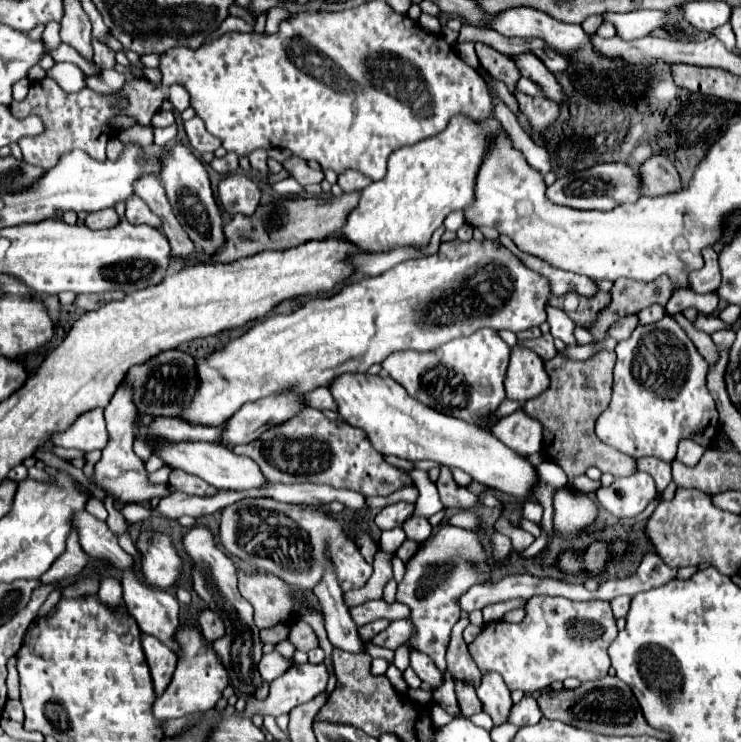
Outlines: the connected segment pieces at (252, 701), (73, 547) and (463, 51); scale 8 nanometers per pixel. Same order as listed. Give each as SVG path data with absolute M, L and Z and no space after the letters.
M294 664L286 674L270 684L270 694L264 702L250 696L246 712L242 716L252 718L256 712L262 716L288 714L298 704L310 702L314 696L322 694L326 690L328 678L330 674L324 664Z
M71 530L66 541L65 552L57 558L50 569L40 578L42 584L55 583L64 578L71 578L81 574L88 562L87 554L84 553L76 530Z
M466 42L466 44L458 44L456 46L456 52L458 52L458 56L466 62L466 64L470 64L472 68L476 68L478 70L478 56L476 56L476 52L474 52L474 42Z

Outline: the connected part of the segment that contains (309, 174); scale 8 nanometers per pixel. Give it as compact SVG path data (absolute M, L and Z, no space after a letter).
M290 156L282 166L284 166L284 170L288 174L292 172L292 178L296 182L300 182L302 186L306 186L306 184L320 184L320 180L324 178L324 174L320 170L312 170L308 166L308 162L298 158L298 156Z

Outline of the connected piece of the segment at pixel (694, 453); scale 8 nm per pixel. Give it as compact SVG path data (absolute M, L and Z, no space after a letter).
M684 438L684 440L678 442L678 456L676 456L676 458L678 458L682 464L686 464L686 466L696 466L698 460L702 458L702 454L704 454L704 448L702 448L698 442L694 442L694 440L690 440L690 438Z

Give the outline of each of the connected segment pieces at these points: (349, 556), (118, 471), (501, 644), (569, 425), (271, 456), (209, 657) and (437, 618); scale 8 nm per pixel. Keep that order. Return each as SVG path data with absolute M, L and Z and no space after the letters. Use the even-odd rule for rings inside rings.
M268 498L238 502L238 506L222 510L220 542L228 554L258 570L272 572L300 590L312 590L322 580L328 564L334 566L342 592L362 588L373 573L372 565L362 558L354 540L328 512L280 504ZM326 550L330 550L330 556L326 556Z
M120 382L110 404L104 408L106 428L108 428L110 436L108 436L108 444L102 450L102 458L94 468L94 480L92 482L96 486L100 486L102 490L112 492L122 502L144 502L144 500L152 500L154 496L170 494L166 484L152 486L148 482L148 472L144 468L144 462L132 450L132 442L134 442L134 434L136 434L136 428L134 428L136 416L138 416L138 408L134 404L134 388L128 386L126 382Z
M542 596L528 600L522 622L488 622L468 648L482 678L498 672L510 692L522 690L524 694L534 694L566 678L578 678L582 682L604 678L610 668L608 646L616 634L616 620L608 602L572 602Z
M600 352L586 362L572 362L568 358L554 356L544 362L550 376L550 386L538 398L524 404L524 410L544 424L544 454L546 460L556 462L564 468L568 480L584 474L590 466L610 472L614 478L630 476L636 472L636 460L606 446L598 440L594 426L598 416L606 410L612 394L612 370L616 364L614 352Z
M306 408L292 422L266 430L266 434L252 444L234 446L234 452L252 458L268 482L328 484L360 492L364 496L390 496L392 492L412 484L410 474L394 464L388 464L372 446L364 430L354 428L344 420L332 422L316 408Z
M186 624L180 626L176 638L180 644L176 672L166 692L160 698L156 698L152 706L154 718L158 720L172 720L172 718L182 718L194 712L212 710L216 702L222 698L222 690L228 686L228 674L226 674L226 668L222 666L222 660L218 658L218 654L214 654L212 644L202 640L200 632L194 626L186 626Z
M444 524L436 534L432 534L432 538L420 542L416 554L406 562L406 574L396 590L396 602L410 608L408 620L413 622L415 633L396 650L394 666L404 672L410 666L410 653L419 650L434 660L437 668L444 672L446 670L444 656L450 642L450 632L460 618L458 598L470 586L486 582L488 578L490 578L488 554L474 532Z

